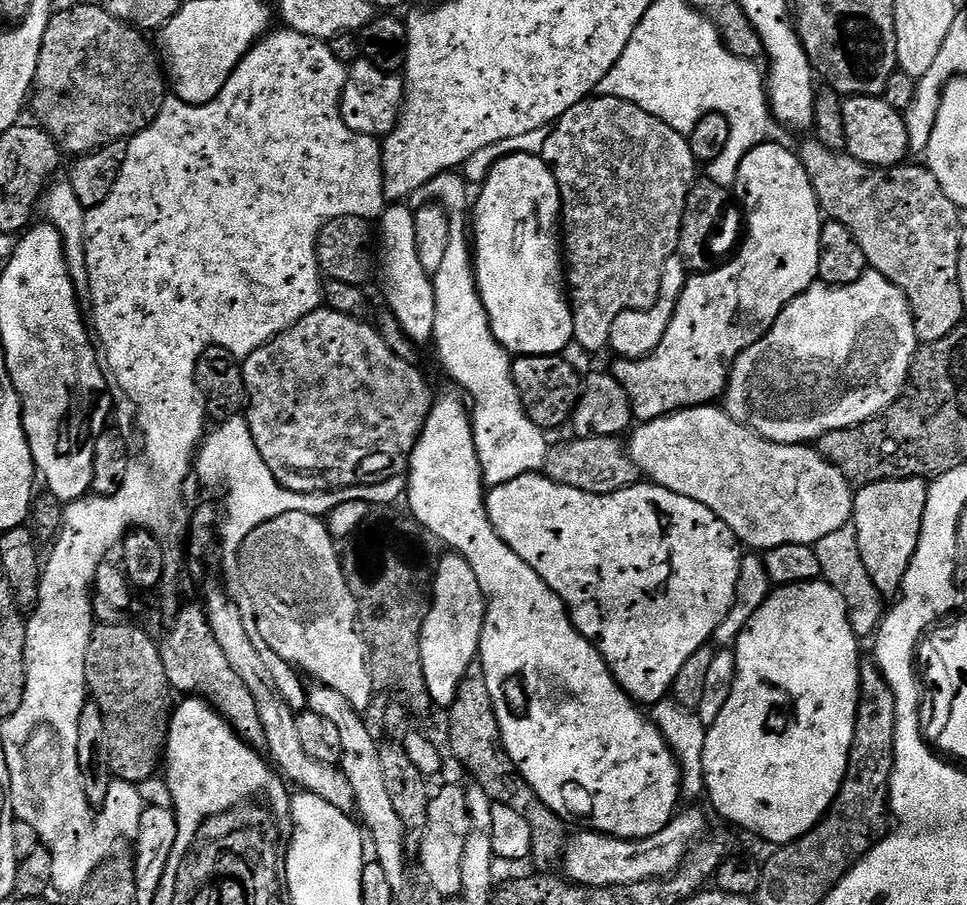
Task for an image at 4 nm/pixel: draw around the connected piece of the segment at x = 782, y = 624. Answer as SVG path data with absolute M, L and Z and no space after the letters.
M823 579L811 580L805 584L786 584L777 587L769 596L767 602L754 614L752 621L742 630L736 639L734 651L736 653L736 677L734 686L730 690L730 698L726 698L726 706L722 706L722 714L713 724L708 725L706 734L706 754L702 757L702 770L704 771L704 790L706 800L716 807L720 816L725 816L732 824L769 840L772 846L793 844L813 828L819 820L827 816L834 798L840 792L844 775L848 769L848 755L854 742L856 733L856 711L860 705L860 657L861 641L854 634L852 623L848 617L848 607L834 590L834 586L825 584Z

